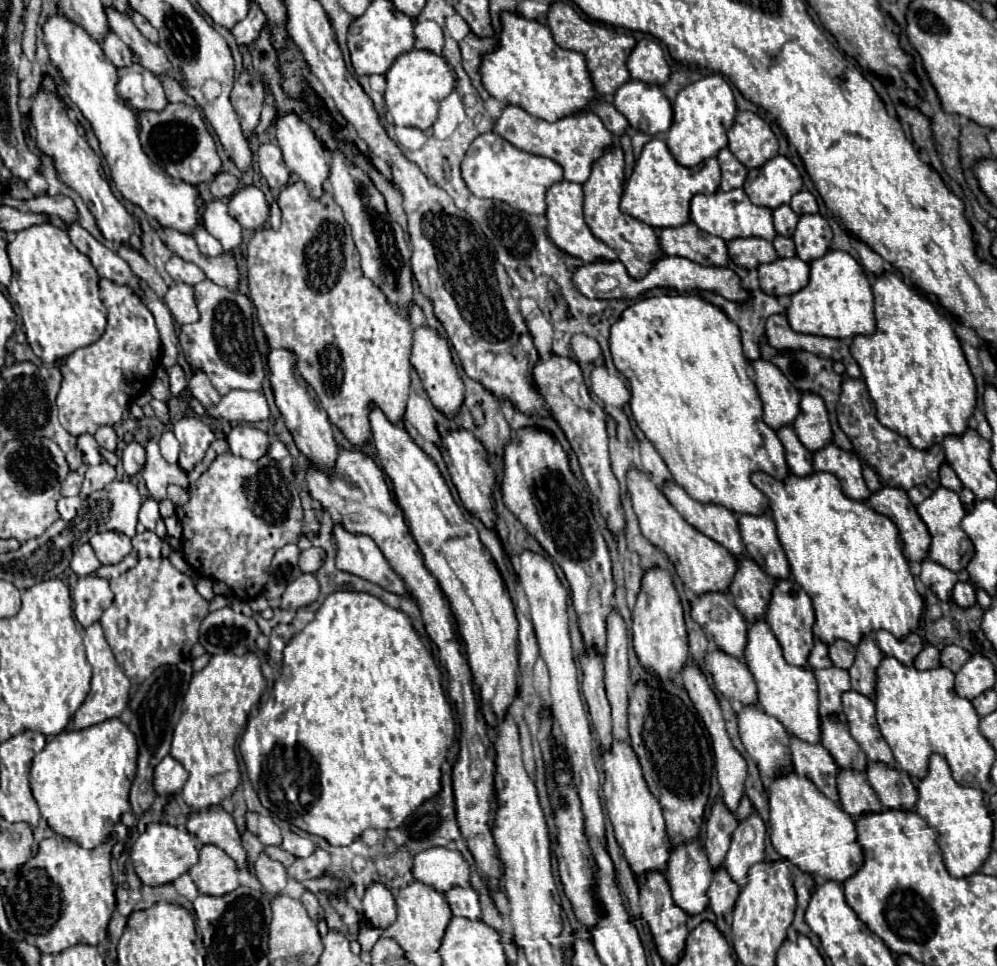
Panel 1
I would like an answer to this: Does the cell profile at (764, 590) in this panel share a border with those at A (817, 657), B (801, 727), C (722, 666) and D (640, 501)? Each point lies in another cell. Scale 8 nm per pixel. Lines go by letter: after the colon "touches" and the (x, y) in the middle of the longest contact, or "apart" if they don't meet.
A: apart
B: touches (755, 621)
C: apart
D: touches (733, 577)

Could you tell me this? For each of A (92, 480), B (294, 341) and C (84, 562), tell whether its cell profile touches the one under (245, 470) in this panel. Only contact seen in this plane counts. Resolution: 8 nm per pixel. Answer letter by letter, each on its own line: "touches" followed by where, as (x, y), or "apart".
A: apart
B: apart
C: apart

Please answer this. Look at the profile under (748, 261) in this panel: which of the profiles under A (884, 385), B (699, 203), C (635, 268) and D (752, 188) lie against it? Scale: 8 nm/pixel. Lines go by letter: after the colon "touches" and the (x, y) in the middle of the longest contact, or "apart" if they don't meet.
A: apart
B: touches (749, 237)
C: apart
D: apart

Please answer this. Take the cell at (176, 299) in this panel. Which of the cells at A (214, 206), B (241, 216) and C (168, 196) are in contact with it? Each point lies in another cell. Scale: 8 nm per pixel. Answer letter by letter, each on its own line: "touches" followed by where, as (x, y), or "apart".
A: apart
B: apart
C: apart

